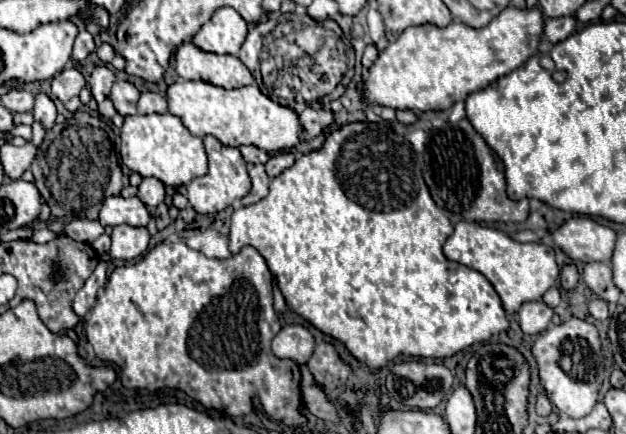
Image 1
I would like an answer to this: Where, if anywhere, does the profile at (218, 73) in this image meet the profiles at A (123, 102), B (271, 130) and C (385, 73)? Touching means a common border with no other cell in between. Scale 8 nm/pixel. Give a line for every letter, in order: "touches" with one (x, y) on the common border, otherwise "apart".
A: apart
B: touches (216, 84)
C: apart

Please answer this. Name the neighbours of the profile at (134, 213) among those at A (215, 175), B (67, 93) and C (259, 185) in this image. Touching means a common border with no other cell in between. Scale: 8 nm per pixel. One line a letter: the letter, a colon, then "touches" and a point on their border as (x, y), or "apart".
A: apart
B: apart
C: apart

